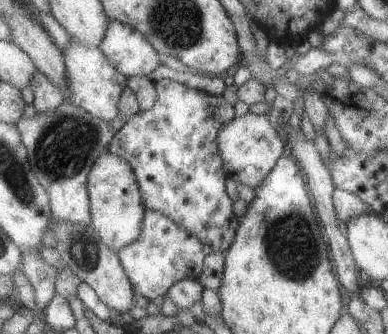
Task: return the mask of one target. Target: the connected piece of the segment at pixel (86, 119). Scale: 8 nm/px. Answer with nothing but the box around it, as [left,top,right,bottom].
[17,102,128,226]

